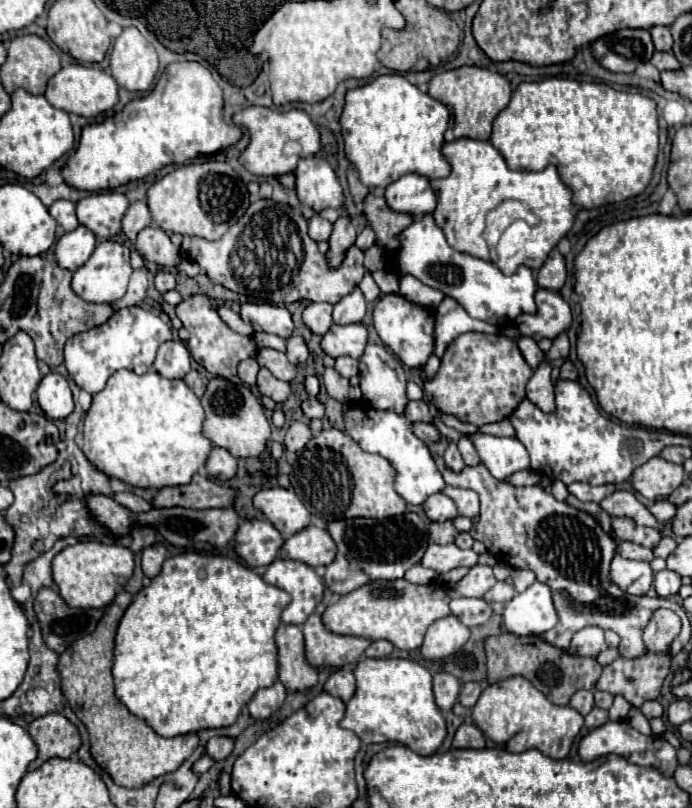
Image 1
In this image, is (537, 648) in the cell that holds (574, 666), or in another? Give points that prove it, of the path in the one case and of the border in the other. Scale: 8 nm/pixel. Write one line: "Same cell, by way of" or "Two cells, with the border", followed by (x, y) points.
Same cell, by way of (556, 659)

